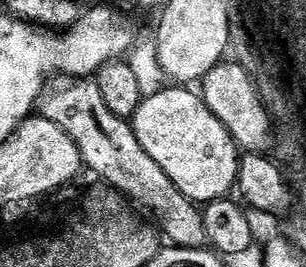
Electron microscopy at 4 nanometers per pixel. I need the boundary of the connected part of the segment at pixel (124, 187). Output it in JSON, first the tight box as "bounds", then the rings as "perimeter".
{"bounds":[37,76,208,247],"perimeter":[[[72,76],[49,80],[39,96],[37,110],[47,121],[55,122],[73,138],[87,170],[103,178],[104,183],[134,203],[144,204],[159,219],[162,235],[166,239],[168,236],[174,247],[208,247],[206,222],[200,205],[181,194],[169,175],[153,158],[149,158],[130,123],[109,110],[95,80]]]}

